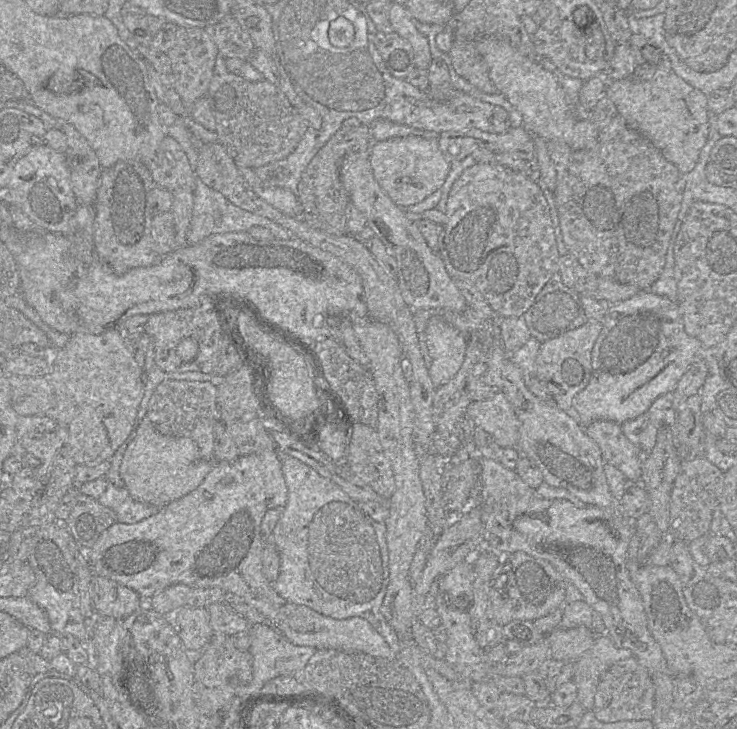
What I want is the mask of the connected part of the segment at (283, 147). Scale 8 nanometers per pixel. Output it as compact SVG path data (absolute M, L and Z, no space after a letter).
M220 53L216 58L207 99L216 120L218 140L238 167L255 169L287 157L309 127L277 85L264 78L251 82L229 72Z

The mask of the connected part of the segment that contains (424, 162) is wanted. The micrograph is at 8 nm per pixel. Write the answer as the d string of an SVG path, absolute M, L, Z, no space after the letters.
M420 136L372 142L369 162L376 181L398 207L417 204L440 189L451 167L439 148L438 139Z

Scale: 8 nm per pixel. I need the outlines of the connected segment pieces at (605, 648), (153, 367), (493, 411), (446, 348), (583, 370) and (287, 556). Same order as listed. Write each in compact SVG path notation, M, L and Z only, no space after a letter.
M607 634L597 636L592 648L573 665L573 680L578 687L577 701L586 710L592 710L602 674L616 662L631 657L630 650L618 648Z
M151 339L145 353L144 374L144 396L139 405L133 429L137 430L143 418L145 418L149 401L157 386L165 380L186 380L186 381L211 381L211 375L196 371L187 372L164 372L154 361L154 341Z
M501 391L490 399L471 400L467 416L476 427L490 434L500 447L516 448L519 421L514 408Z
M433 316L419 339L430 378L438 388L459 371L464 361L466 337L443 318Z
M587 320L582 326L540 344L535 361L535 376L546 386L557 406L563 411L571 412L575 396L589 382L591 353L601 330L601 322Z
M276 451L288 490L288 498L281 509L272 533L272 543L280 555L280 571L273 589L282 598L334 619L360 617L367 620L385 639L394 654L402 643L396 631L381 613L381 605L389 581L389 555L384 523L372 520L360 503L350 498L340 487L320 476L313 468L288 454Z

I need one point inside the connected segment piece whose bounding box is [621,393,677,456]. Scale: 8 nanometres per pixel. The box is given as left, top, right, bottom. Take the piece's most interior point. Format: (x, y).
(642, 431)

